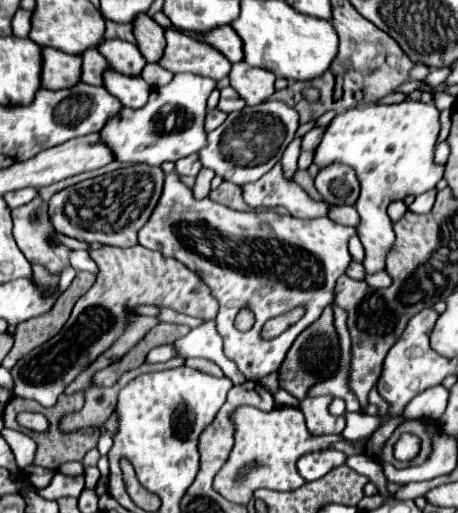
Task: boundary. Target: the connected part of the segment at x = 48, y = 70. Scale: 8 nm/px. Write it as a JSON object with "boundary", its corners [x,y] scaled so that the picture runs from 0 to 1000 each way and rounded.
{"boundary":[[[94,92],[94,142],[90,166],[107,177],[151,173],[159,162],[172,162],[181,138],[181,115],[172,107],[146,107],[111,92]]]}

